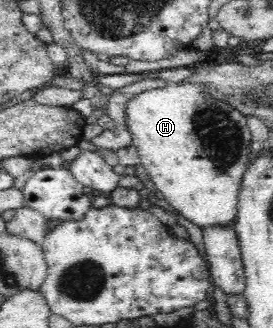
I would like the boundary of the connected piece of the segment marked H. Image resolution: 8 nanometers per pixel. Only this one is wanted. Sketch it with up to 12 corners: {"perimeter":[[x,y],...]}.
{"perimeter":[[183,82],[130,98],[140,163],[201,229],[234,227],[247,116]]}

